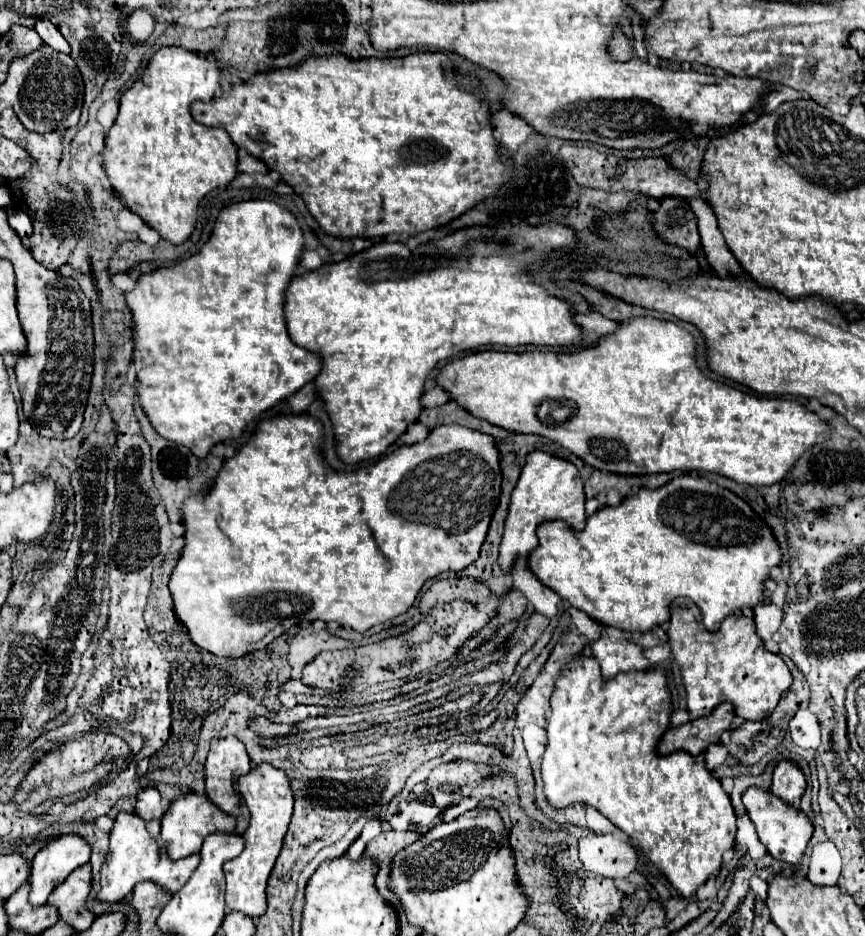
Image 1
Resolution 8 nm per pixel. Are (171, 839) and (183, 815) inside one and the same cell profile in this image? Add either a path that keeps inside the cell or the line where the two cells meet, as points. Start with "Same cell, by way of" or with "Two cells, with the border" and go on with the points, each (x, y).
Same cell, by way of (173, 825)

